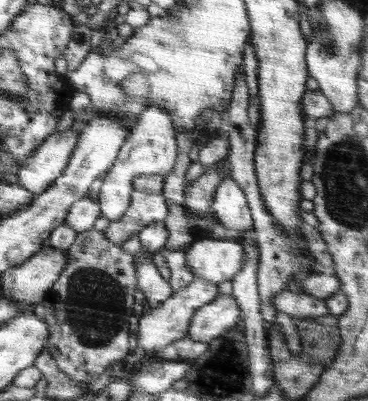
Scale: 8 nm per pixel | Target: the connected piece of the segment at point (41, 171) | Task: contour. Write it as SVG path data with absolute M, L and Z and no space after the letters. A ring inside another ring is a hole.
M72 128L54 132L44 139L24 167L16 173L17 183L36 195L46 191L58 179L78 143L79 132Z

